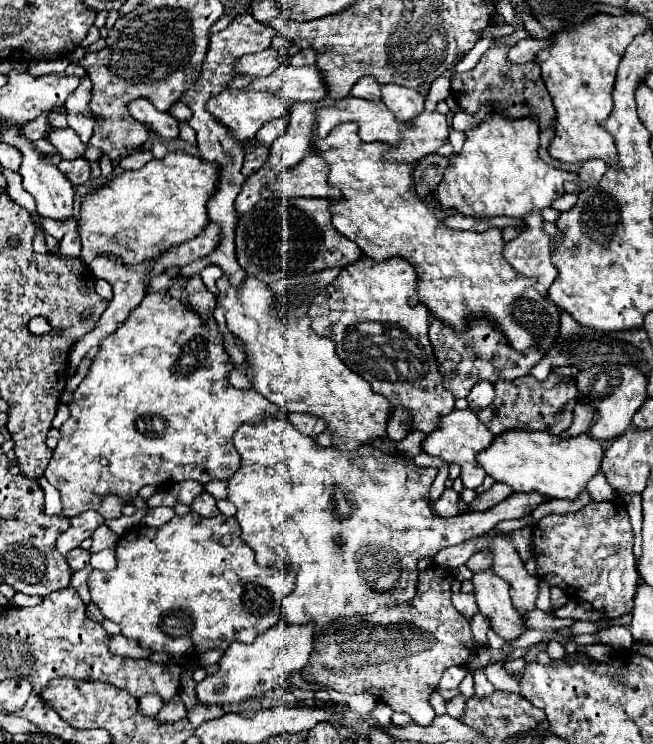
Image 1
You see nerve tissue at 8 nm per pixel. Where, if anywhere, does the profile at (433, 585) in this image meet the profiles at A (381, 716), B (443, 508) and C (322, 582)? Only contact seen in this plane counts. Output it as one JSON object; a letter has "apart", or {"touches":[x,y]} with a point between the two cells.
{"A":{"touches":[387,704]},"B":"apart","C":{"touches":[376,609]}}

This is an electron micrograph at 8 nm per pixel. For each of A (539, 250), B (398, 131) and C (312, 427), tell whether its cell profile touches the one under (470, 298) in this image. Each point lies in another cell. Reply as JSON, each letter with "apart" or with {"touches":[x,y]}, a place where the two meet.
{"A":{"touches":[520,273]},"B":{"touches":[367,142]},"C":"apart"}

